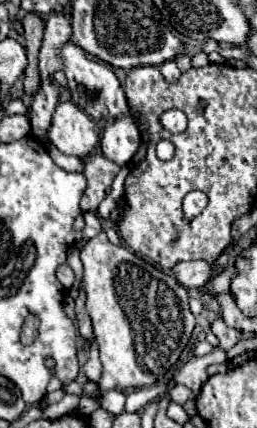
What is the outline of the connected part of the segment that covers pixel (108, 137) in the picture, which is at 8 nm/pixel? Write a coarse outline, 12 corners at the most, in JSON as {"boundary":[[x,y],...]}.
{"boundary":[[115,119],[101,135],[103,155],[131,163],[141,135],[135,119]]}

